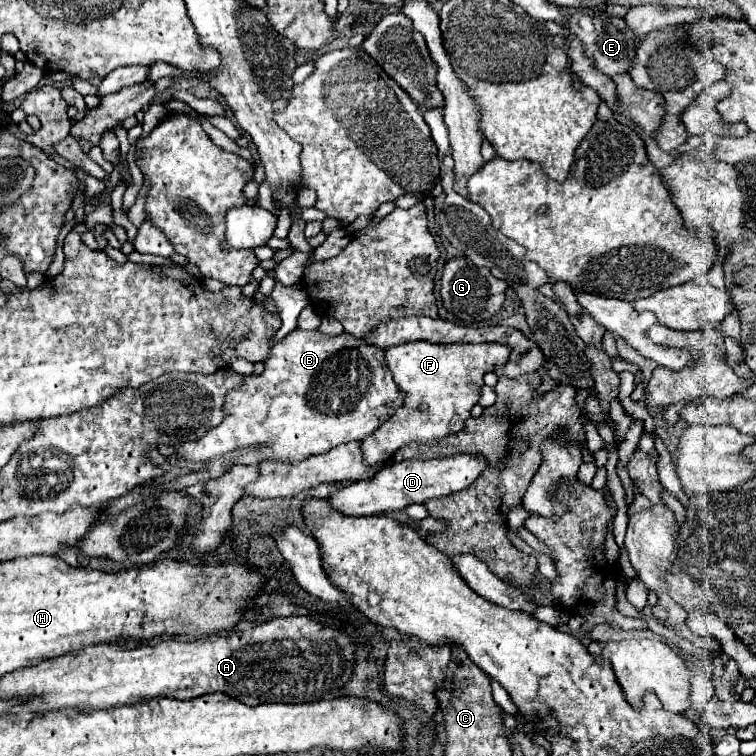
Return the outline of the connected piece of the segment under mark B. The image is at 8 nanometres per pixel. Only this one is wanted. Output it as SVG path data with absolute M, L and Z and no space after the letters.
M293 330L281 342L277 342L267 358L263 374L243 376L243 384L237 390L227 392L223 404L223 422L207 430L199 440L185 442L175 448L175 458L183 462L211 462L219 456L227 456L235 450L247 450L247 454L235 458L235 464L259 464L267 460L295 464L307 456L325 454L333 446L359 440L371 434L379 424L383 424L391 410L401 406L403 396L391 378L391 372L383 364L383 350L355 338L347 332L329 336L317 330Z

